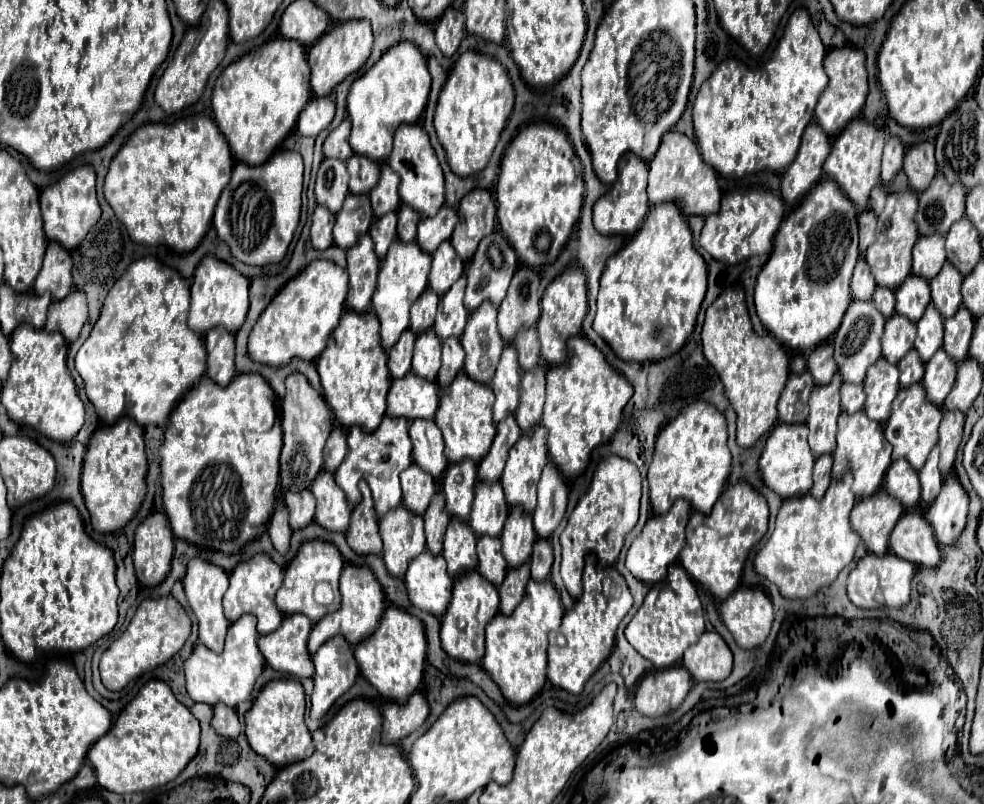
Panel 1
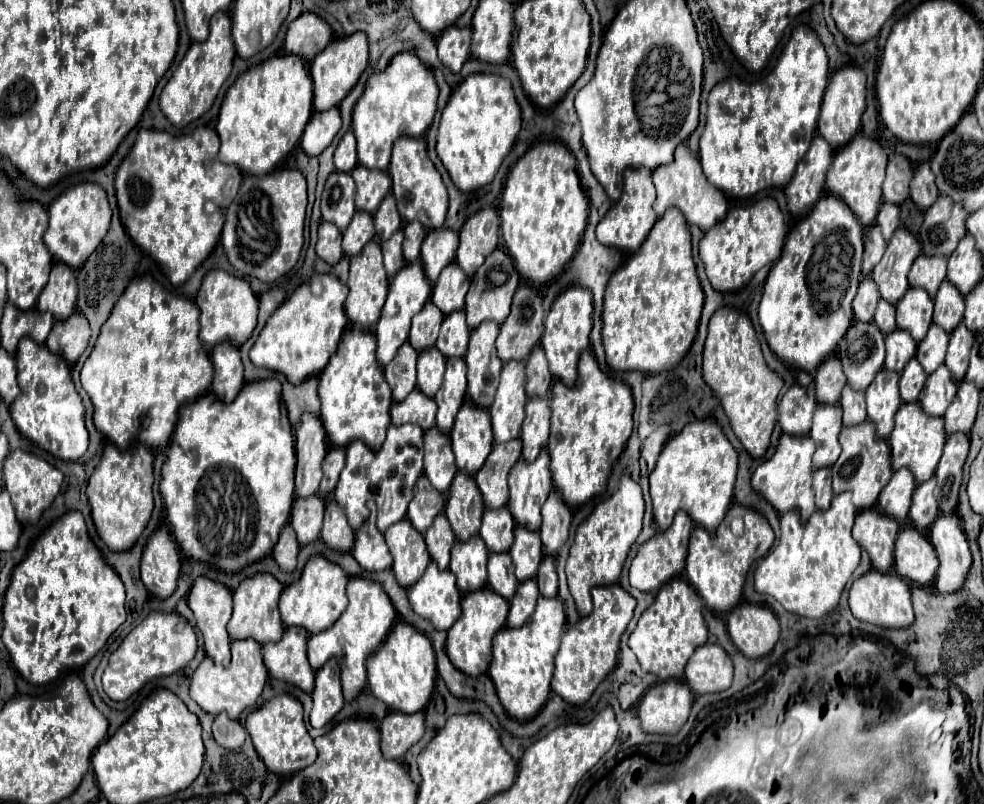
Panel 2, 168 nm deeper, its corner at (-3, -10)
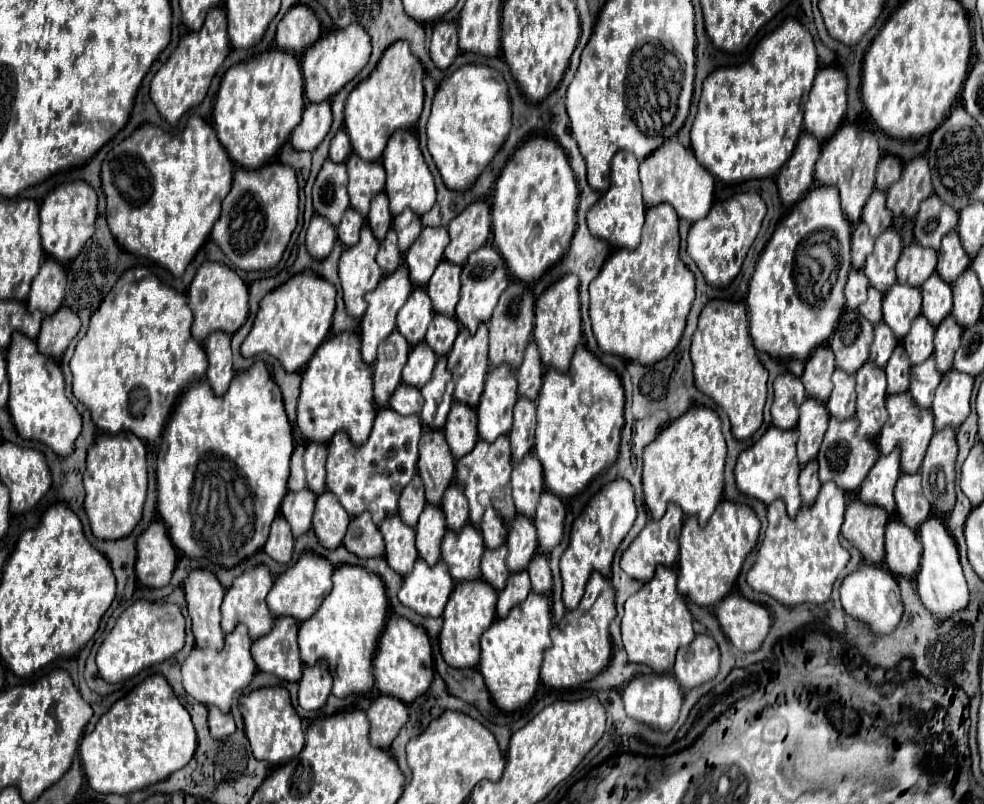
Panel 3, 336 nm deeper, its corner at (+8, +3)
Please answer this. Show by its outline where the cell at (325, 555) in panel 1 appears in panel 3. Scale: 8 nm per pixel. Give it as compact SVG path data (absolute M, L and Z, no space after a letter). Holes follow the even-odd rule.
M304 552L294 566L290 566L282 576L274 580L274 586L266 598L270 612L274 616L292 616L298 622L308 620L332 590L332 572L334 566L326 558L312 552Z

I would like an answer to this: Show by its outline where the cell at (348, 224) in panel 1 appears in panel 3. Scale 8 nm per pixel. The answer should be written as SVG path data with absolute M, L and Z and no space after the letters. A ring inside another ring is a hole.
M348 208L342 222L340 222L340 226L336 228L338 230L338 240L346 248L354 246L358 242L358 238L360 238L360 228L362 226L364 226L364 218L354 208Z

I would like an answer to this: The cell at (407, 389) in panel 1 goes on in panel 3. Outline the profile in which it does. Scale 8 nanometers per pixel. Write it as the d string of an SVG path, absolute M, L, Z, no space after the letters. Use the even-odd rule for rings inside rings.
M400 384L390 398L390 408L394 408L402 416L420 414L422 404L424 404L424 400L422 400L420 390L414 386L408 386L408 384Z

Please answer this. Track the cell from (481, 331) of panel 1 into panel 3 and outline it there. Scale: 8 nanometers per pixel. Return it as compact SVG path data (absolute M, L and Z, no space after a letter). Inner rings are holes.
M480 324L474 334L460 328L452 350L446 356L454 382L454 400L476 408L488 374L488 326Z

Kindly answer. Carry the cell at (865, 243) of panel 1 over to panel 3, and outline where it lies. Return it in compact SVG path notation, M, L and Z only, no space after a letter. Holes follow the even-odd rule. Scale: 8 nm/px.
M860 222L852 234L852 268L862 268L868 254L874 250L874 238L868 232L868 226Z

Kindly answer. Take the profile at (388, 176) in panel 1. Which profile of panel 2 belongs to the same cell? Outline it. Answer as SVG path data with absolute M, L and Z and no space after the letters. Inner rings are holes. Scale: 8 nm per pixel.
M391 193L387 195L387 199L383 199L373 217L375 217L375 231L381 241L389 239L397 229L401 229L401 215L395 207L395 199L391 199Z

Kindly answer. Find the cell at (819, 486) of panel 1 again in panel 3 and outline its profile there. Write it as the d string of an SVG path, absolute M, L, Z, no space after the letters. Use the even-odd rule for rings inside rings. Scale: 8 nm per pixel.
M816 460L808 462L802 472L800 472L800 492L802 492L802 500L806 506L812 506L812 502L816 500L818 492L820 492L820 480L818 480L818 470L816 470Z

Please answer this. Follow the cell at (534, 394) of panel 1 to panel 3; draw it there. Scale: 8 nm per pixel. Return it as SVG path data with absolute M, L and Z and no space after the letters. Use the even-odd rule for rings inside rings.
M518 398L514 406L514 426L510 432L512 460L520 462L534 448L536 430L536 404L528 398Z

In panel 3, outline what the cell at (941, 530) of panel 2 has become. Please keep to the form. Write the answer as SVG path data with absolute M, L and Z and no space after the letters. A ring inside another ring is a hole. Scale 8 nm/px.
M930 516L922 526L920 526L920 540L922 540L922 562L920 570L916 574L916 586L918 586L918 596L924 606L938 618L938 622L944 622L944 618L950 618L952 614L966 610L968 606L968 584L962 574L962 566L958 560L958 548L954 538L950 536L944 516Z

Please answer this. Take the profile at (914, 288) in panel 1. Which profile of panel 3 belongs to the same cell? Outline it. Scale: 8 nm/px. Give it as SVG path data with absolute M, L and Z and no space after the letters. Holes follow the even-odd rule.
M896 282L882 300L882 322L892 328L898 340L902 340L910 326L912 320L920 314L922 310L922 294L918 288L912 288L908 284Z

